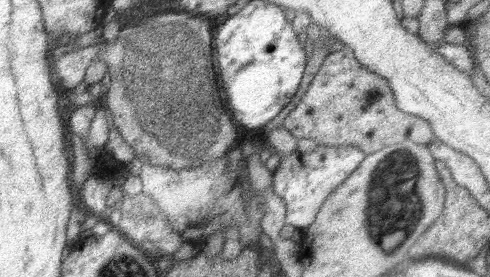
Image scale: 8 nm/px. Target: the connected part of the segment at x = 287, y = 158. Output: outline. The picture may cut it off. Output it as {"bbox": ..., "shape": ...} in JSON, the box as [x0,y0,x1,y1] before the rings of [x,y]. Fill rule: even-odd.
{"bbox":[239,136,367,230],"shape":[[[259,136],[259,140],[241,140],[239,150],[243,154],[243,158],[249,158],[251,154],[259,154],[263,150],[271,150],[271,154],[277,154],[279,166],[273,172],[273,190],[277,196],[283,198],[287,214],[285,214],[285,226],[293,226],[295,230],[305,230],[307,226],[313,224],[319,208],[323,206],[323,202],[327,200],[327,196],[331,196],[331,192],[343,182],[347,180],[347,176],[351,176],[351,172],[355,172],[355,168],[359,166],[359,162],[367,156],[365,152],[361,152],[357,146],[345,144],[345,146],[317,146],[313,152],[277,152],[275,148],[271,148],[263,136]]]}

